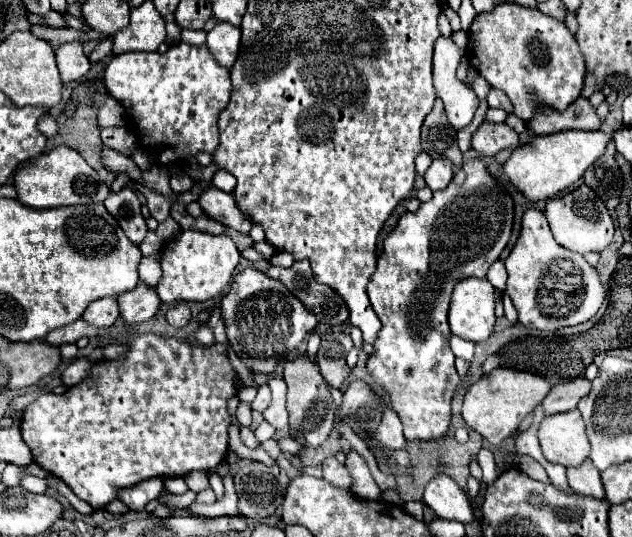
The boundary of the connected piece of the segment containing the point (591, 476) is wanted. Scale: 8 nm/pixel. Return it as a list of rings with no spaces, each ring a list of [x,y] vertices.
[[[589,459],[581,467],[569,467],[567,469],[567,481],[575,493],[605,501],[605,489],[601,483],[601,473]]]

